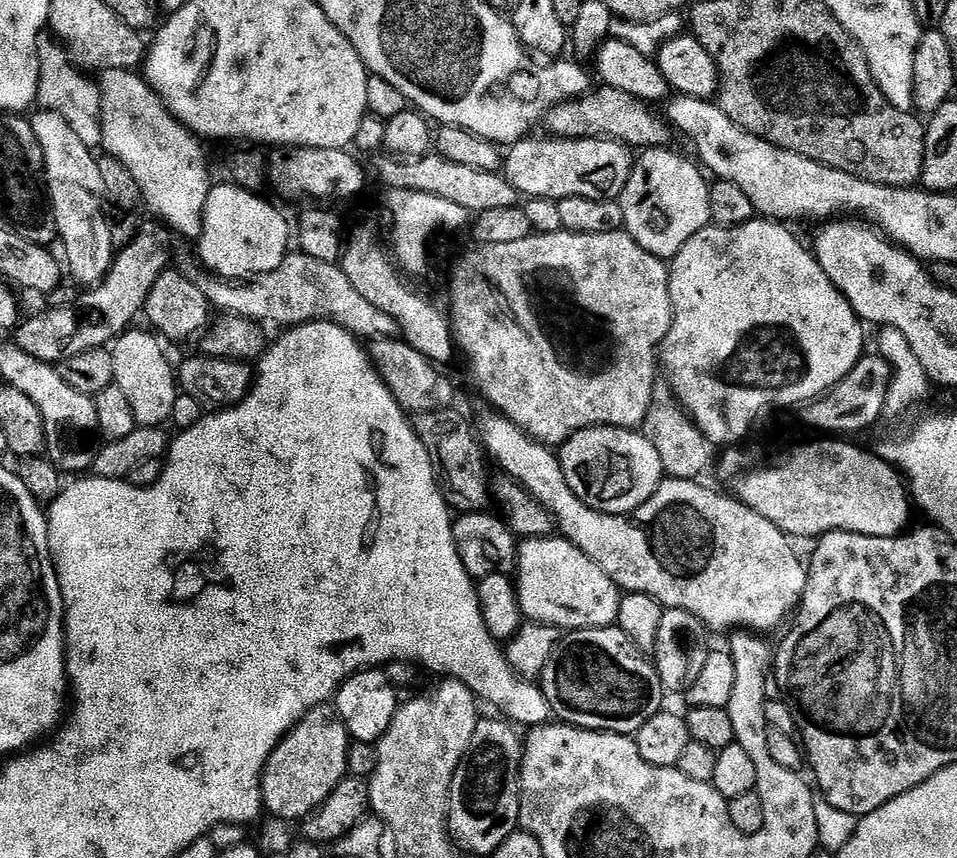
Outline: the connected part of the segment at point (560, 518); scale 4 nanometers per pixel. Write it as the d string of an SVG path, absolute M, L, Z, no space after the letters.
M484 410L474 420L474 432L486 453L501 468L505 477L520 484L549 513L559 535L568 540L586 558L590 558L609 576L616 587L625 593L642 592L663 605L665 609L677 608L694 614L705 628L728 628L768 634L799 605L806 590L808 570L805 561L796 557L789 537L779 532L762 514L750 510L741 500L731 495L723 496L696 480L661 479L656 493L642 506L623 516L595 512L570 490L566 478L560 473L557 453L547 444L527 436L516 424L495 410Z

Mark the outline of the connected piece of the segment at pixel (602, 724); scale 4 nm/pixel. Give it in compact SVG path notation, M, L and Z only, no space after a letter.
M617 626L572 630L561 635L558 646L554 646L554 654L550 654L550 660L542 670L538 687L557 721L572 724L575 728L589 728L592 732L617 732L619 736L632 736L662 708L660 679L655 667L644 660L647 660L645 653L640 652Z

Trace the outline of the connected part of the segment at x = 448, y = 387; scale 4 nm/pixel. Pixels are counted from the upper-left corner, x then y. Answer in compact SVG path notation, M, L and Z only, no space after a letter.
M403 338L373 340L367 345L366 351L368 359L376 367L376 373L390 390L394 402L398 402L398 406L404 409L405 413L443 412L453 407L452 399L456 396L456 388L452 385L451 378L444 373L447 371L431 364Z

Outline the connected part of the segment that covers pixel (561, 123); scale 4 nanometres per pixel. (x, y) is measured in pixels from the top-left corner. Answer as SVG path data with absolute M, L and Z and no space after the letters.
M605 86L598 87L597 92L595 90L589 91L587 94L574 99L574 100L561 100L559 104L553 105L552 108L549 108L547 112L544 113L542 117L542 125L544 124L544 128L549 137L552 138L563 138L565 140L581 140L582 138L598 138L599 140L618 140L621 144L628 145L629 149L632 150L647 150L650 148L668 148L671 145L672 136L674 137L673 129L670 127L667 119L663 115L660 116L656 112L651 112L653 110L647 103L644 103L641 100L636 100L635 97L630 94L623 93L622 90L616 90Z

